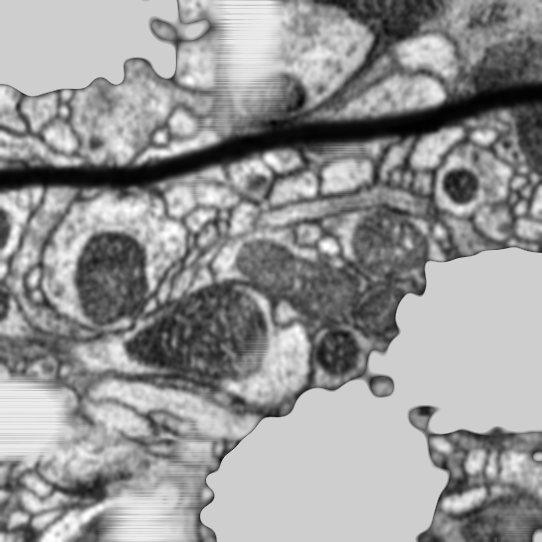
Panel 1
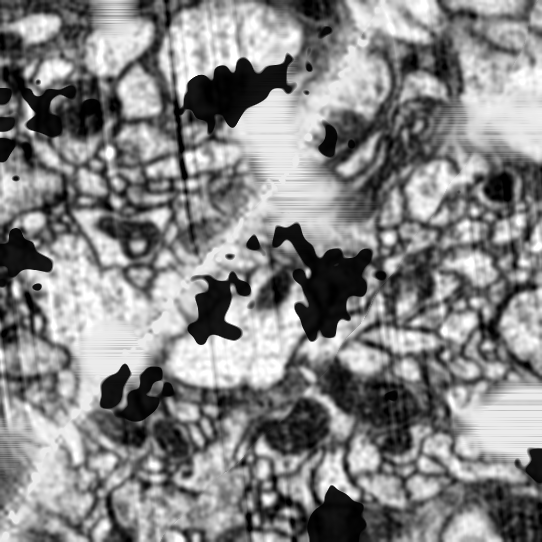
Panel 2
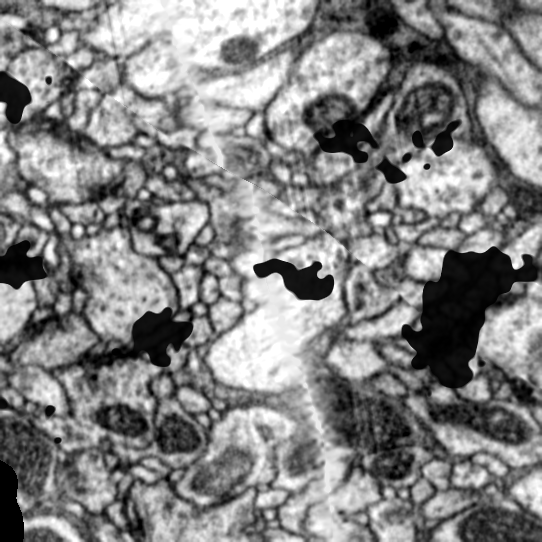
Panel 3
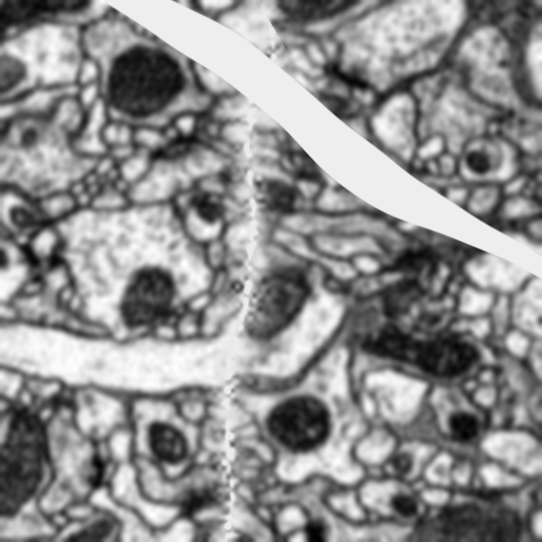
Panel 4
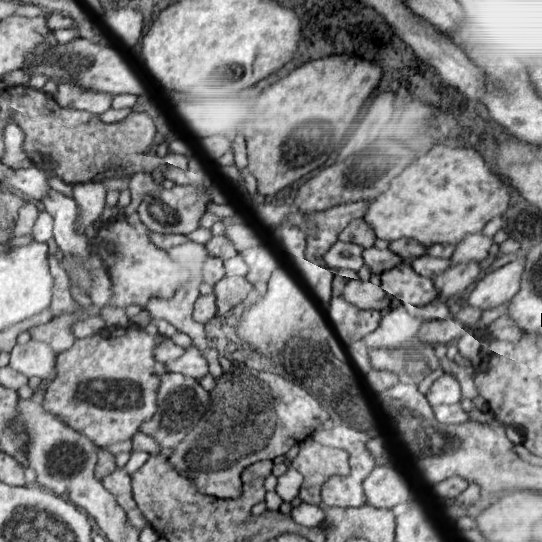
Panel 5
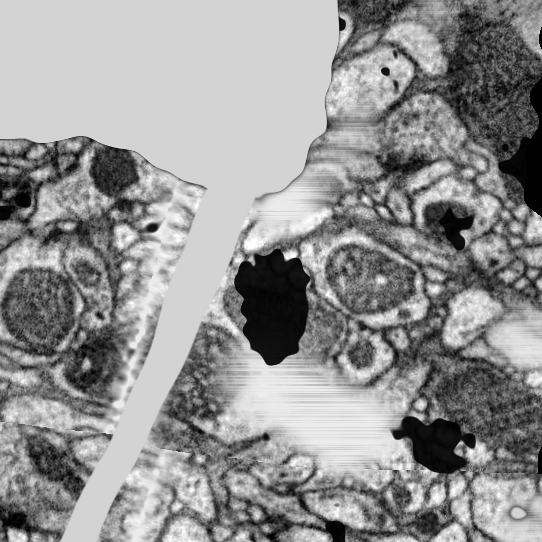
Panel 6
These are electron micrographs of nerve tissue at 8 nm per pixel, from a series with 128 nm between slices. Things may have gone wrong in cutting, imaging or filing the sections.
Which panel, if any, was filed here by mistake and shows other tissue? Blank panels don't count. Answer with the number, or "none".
none

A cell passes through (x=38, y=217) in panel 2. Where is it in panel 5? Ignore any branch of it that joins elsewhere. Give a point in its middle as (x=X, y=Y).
(x=91, y=196)

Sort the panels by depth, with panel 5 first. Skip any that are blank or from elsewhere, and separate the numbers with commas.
5, 3, 2, 4, 1, 6

